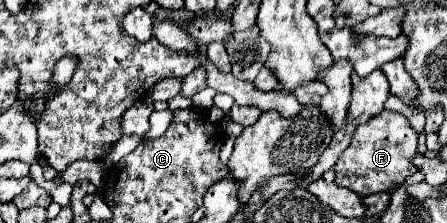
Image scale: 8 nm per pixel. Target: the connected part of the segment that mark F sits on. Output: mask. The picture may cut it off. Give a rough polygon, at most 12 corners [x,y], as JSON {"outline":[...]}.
{"outline":[[402,113],[356,127],[334,183],[360,197],[416,173],[418,135]]}

